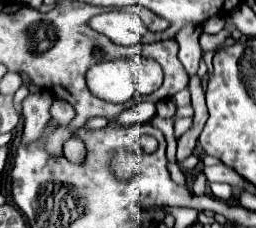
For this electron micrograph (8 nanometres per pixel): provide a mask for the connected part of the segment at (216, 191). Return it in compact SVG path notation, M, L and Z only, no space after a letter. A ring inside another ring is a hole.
M211 183L209 189L211 189L211 193L213 193L217 199L221 199L221 201L227 201L227 199L231 197L231 185L225 185L225 183Z

